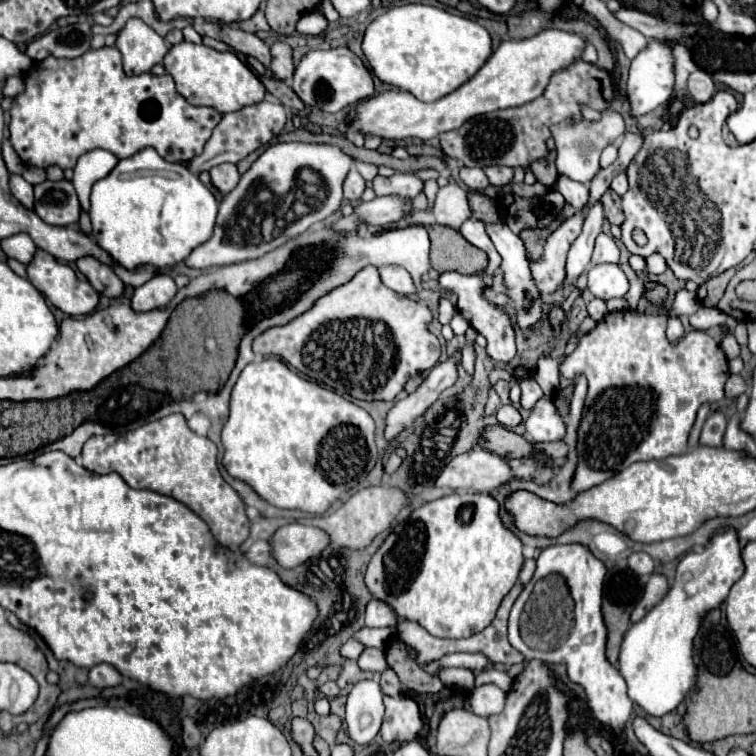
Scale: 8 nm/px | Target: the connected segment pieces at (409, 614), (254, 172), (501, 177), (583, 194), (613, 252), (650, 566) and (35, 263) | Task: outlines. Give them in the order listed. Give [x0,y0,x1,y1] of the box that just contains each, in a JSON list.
[[365,491,523,637],[183,143,353,269],[485,165,513,187],[555,175,587,211],[591,233,619,265],[629,551,655,575],[27,249,99,317]]

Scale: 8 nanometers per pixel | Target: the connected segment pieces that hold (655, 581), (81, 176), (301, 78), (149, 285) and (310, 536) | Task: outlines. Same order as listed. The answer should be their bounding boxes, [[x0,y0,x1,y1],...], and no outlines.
[[631,575,669,623],[73,149,117,211],[293,47,373,111],[131,273,177,313],[271,523,329,569]]

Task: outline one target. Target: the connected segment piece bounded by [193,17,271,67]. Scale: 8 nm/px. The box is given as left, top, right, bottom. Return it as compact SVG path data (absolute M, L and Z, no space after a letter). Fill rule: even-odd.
M201 17L195 19L193 27L195 27L195 31L199 35L207 35L207 37L213 37L217 41L223 41L223 43L231 45L237 53L257 57L265 67L269 67L269 63L271 63L269 47L255 33L247 33L247 31L241 31L241 29L233 29L229 25L217 23L217 21L205 21Z

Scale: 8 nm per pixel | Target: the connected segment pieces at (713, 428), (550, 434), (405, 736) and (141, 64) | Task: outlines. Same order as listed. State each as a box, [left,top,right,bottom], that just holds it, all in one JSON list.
[[701,411,727,447],[525,397,565,443],[381,697,423,743],[115,17,167,75]]

